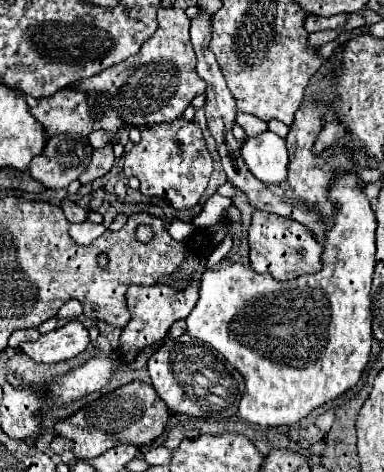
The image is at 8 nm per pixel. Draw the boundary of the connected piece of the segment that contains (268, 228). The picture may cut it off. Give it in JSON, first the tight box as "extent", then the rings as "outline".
{"extent":[247,210,323,280],"outline":[[[255,210],[251,216],[251,226],[247,232],[251,268],[259,274],[271,274],[275,280],[293,280],[301,274],[313,274],[323,268],[323,246],[315,236],[299,222],[271,214],[265,210]]]}

